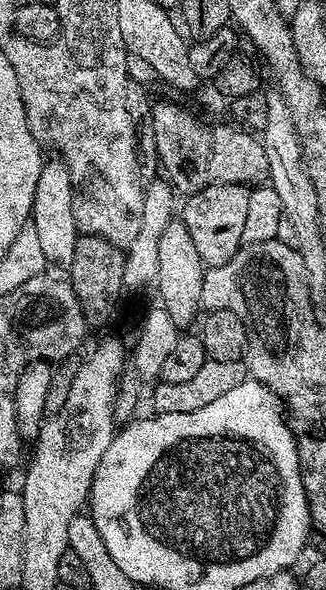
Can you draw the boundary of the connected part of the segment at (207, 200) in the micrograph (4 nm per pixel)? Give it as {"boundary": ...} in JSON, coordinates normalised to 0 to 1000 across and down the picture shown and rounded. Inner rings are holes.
{"boundary":[[[638,308],[629,320],[571,332],[555,344],[555,369],[567,388],[592,402],[592,417],[617,429],[617,442],[635,453],[690,449],[748,417],[752,366],[764,356],[767,322],[739,314]]]}

